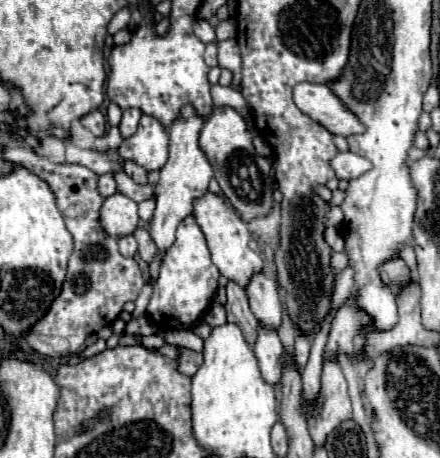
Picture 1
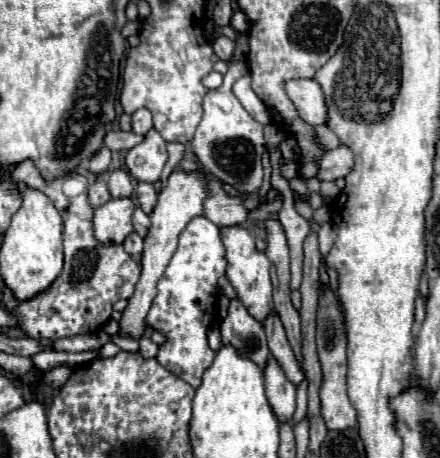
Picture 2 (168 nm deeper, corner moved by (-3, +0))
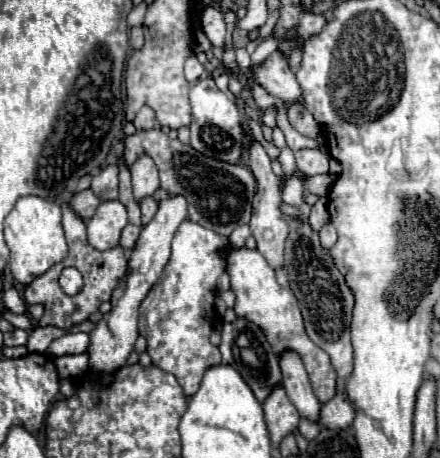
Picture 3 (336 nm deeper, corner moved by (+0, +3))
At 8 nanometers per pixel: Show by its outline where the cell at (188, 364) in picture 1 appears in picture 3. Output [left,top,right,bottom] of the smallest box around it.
[139,221,229,397]

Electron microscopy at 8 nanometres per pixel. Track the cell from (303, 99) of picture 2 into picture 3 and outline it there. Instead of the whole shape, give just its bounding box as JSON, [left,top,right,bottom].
[251,53,303,103]

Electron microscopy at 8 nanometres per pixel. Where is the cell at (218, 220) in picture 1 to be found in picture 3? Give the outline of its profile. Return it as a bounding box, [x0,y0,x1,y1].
[227,247,335,403]

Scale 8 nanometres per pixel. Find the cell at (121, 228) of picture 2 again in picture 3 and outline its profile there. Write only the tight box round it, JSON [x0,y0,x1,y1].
[87,201,127,251]

